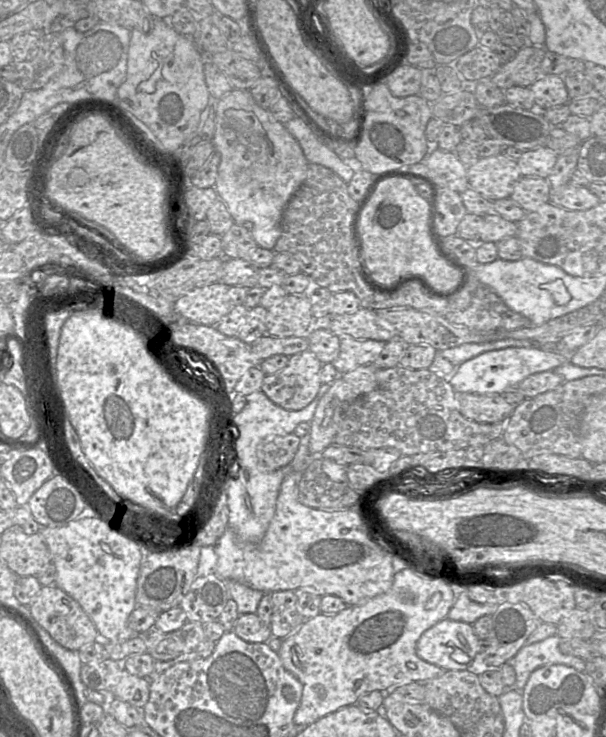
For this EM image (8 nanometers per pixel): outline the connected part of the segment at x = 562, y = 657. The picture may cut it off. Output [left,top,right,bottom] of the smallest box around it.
[504,635,586,693]

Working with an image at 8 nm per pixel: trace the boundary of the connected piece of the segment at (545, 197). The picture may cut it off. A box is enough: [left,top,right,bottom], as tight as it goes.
[510,177,550,212]

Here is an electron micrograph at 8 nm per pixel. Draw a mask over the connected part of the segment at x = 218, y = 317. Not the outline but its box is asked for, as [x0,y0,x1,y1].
[174,282,231,326]

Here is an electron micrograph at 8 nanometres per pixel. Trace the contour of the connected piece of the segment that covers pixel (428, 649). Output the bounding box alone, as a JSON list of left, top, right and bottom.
[416,618,480,671]

